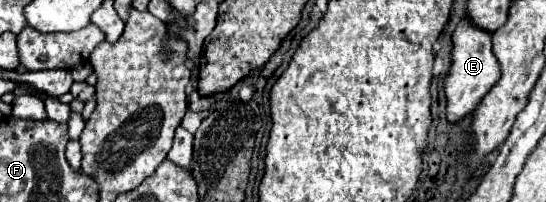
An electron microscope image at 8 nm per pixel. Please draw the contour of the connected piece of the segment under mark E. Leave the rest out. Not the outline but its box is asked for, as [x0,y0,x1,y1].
[445,18,501,122]

